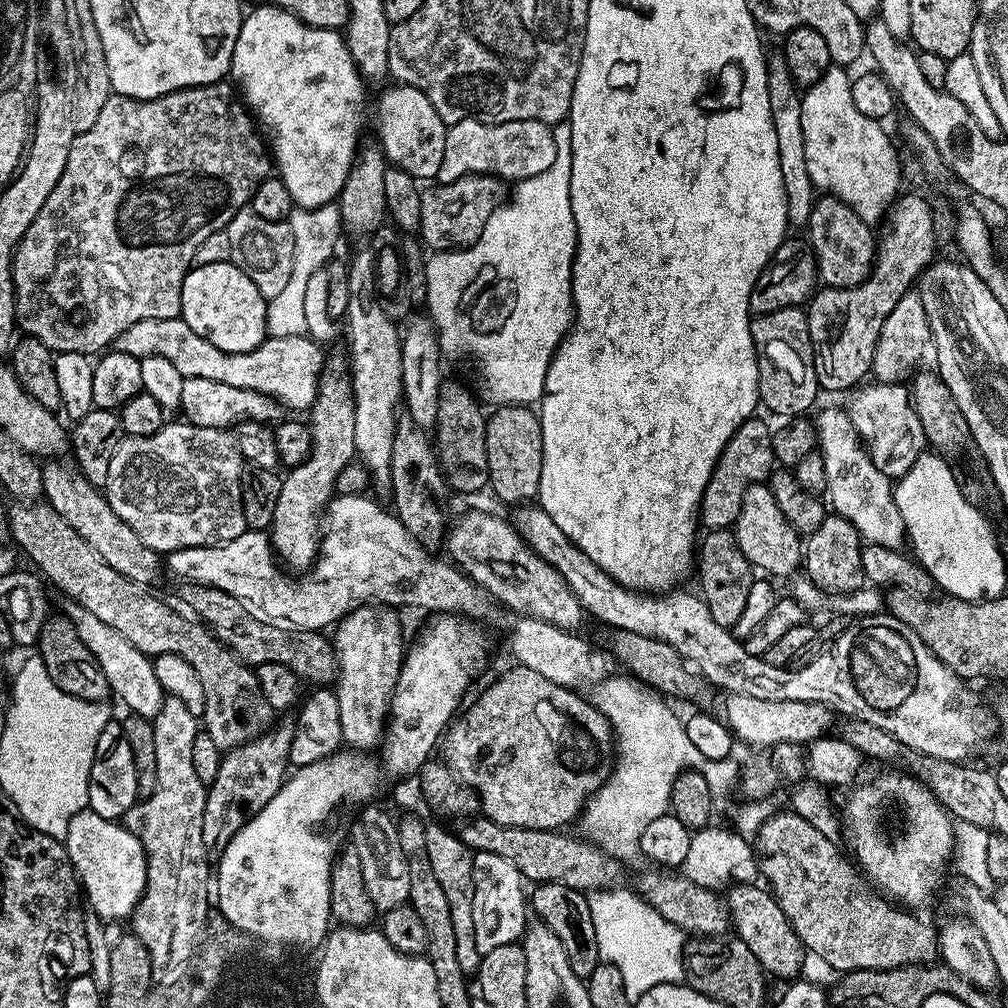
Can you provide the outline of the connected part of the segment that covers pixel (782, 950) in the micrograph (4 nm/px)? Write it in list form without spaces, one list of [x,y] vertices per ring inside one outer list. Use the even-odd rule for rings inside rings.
[[[756,882],[734,884],[727,889],[726,903],[732,916],[732,928],[738,939],[750,946],[750,954],[758,958],[769,977],[777,976],[778,979],[784,980],[783,982],[795,981],[803,973],[800,971],[804,968],[806,949],[794,926],[778,906],[775,896],[767,887],[759,888],[758,885]]]

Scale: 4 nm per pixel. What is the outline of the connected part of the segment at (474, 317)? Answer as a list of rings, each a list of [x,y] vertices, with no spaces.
[[[561,122],[552,128],[552,137],[556,147],[556,157],[553,164],[542,174],[534,174],[530,178],[519,181],[515,185],[516,193],[511,193],[510,199],[503,206],[494,209],[490,218],[484,224],[484,228],[478,233],[474,243],[466,248],[457,248],[447,252],[433,251],[426,260],[426,312],[431,317],[433,326],[439,336],[440,350],[445,357],[460,360],[463,356],[472,355],[476,364],[480,367],[480,380],[484,383],[484,396],[492,403],[492,406],[505,404],[523,404],[525,406],[539,405],[544,397],[546,386],[546,374],[550,362],[554,358],[556,348],[568,334],[568,329],[574,323],[574,309],[572,306],[572,267],[576,257],[576,227],[574,226],[574,214],[570,206],[570,166],[572,165],[572,147],[570,146],[570,126]]]

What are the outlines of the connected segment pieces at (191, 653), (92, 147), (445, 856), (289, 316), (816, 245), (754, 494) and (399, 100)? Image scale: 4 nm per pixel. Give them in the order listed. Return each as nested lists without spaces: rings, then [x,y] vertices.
[[[16,502],[7,511],[7,535],[12,536],[11,543],[21,553],[24,551],[40,567],[41,574],[69,596],[71,603],[81,604],[94,618],[102,618],[106,626],[114,626],[130,646],[138,646],[149,658],[178,654],[194,666],[194,674],[198,674],[206,698],[202,732],[214,740],[216,747],[221,750],[237,748],[269,731],[274,713],[266,698],[262,698],[262,690],[258,690],[255,671],[238,659],[207,624],[191,615],[175,612],[166,601],[151,596],[145,585],[118,574],[114,566],[106,566],[90,547],[90,542],[46,502]]]
[[[231,83],[183,88],[153,100],[135,100],[129,96],[113,94],[106,106],[102,106],[94,126],[90,126],[90,130],[85,132],[76,133],[70,146],[70,154],[66,158],[66,170],[62,170],[62,178],[58,178],[58,186],[50,190],[50,198],[42,202],[42,210],[38,210],[34,222],[30,222],[26,234],[12,253],[12,285],[16,295],[17,329],[25,337],[42,342],[42,346],[46,346],[54,354],[100,354],[127,328],[138,322],[177,319],[182,306],[182,282],[191,268],[194,250],[198,250],[198,246],[202,246],[202,242],[206,242],[210,234],[225,231],[234,214],[249,207],[254,190],[258,190],[260,183],[269,179],[273,172],[274,160],[266,147],[265,137],[258,131],[249,109],[242,103],[237,89]]]
[[[440,822],[429,823],[426,827],[426,850],[430,862],[430,870],[434,870],[434,878],[442,885],[446,893],[446,903],[450,905],[450,918],[454,926],[454,938],[458,949],[458,966],[462,966],[465,974],[476,974],[480,970],[482,953],[478,950],[478,942],[474,942],[474,902],[472,901],[472,887],[474,874],[472,873],[471,848],[460,840],[455,831],[447,832],[445,825]]]
[[[333,202],[317,208],[293,207],[286,221],[294,234],[294,271],[286,281],[282,294],[268,301],[268,334],[274,336],[303,336],[306,333],[306,285],[314,274],[325,271],[326,265],[337,255],[336,243],[340,240],[342,225],[340,205]]]
[[[821,195],[816,201],[814,210],[810,214],[810,222],[806,229],[806,240],[812,252],[816,255],[816,271],[819,279],[829,288],[853,288],[868,279],[872,275],[872,265],[876,262],[876,245],[878,236],[873,225],[867,224],[846,202],[842,202],[836,196]]]
[[[767,483],[751,484],[746,490],[734,531],[738,546],[742,554],[746,554],[753,569],[760,571],[761,568],[764,571],[761,573],[777,578],[776,576],[791,577],[801,567],[804,559],[801,533],[797,532],[794,526],[790,526],[782,510],[778,510],[774,502],[774,494]]]
[[[408,84],[391,87],[381,94],[380,105],[376,108],[376,116],[380,119],[378,144],[384,149],[385,161],[403,172],[409,172],[417,181],[435,181],[438,166],[442,166],[442,153],[446,151],[448,128],[422,90],[411,88]]]

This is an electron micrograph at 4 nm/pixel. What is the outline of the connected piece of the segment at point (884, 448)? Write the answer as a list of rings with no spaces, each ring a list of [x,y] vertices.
[[[865,383],[851,393],[852,401],[846,404],[846,411],[874,466],[878,466],[882,474],[899,478],[906,474],[906,470],[910,470],[910,466],[914,466],[914,462],[918,462],[925,451],[922,422],[912,405],[909,389],[903,383],[871,383]]]

